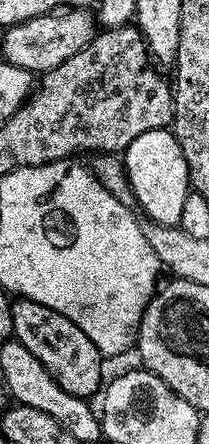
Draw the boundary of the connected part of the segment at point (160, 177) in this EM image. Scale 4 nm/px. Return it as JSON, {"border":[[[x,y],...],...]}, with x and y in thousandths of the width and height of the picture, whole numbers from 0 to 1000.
{"border":[[[813,288],[737,291],[694,295],[694,304],[656,304],[636,322],[579,354],[589,381],[608,390],[608,408],[627,417],[627,439],[641,459],[684,468],[679,486],[708,498],[742,498],[756,507],[852,509],[866,493],[866,473],[885,459],[885,448],[904,432],[904,410],[895,405],[895,369],[885,349],[847,322],[833,297]]]}

